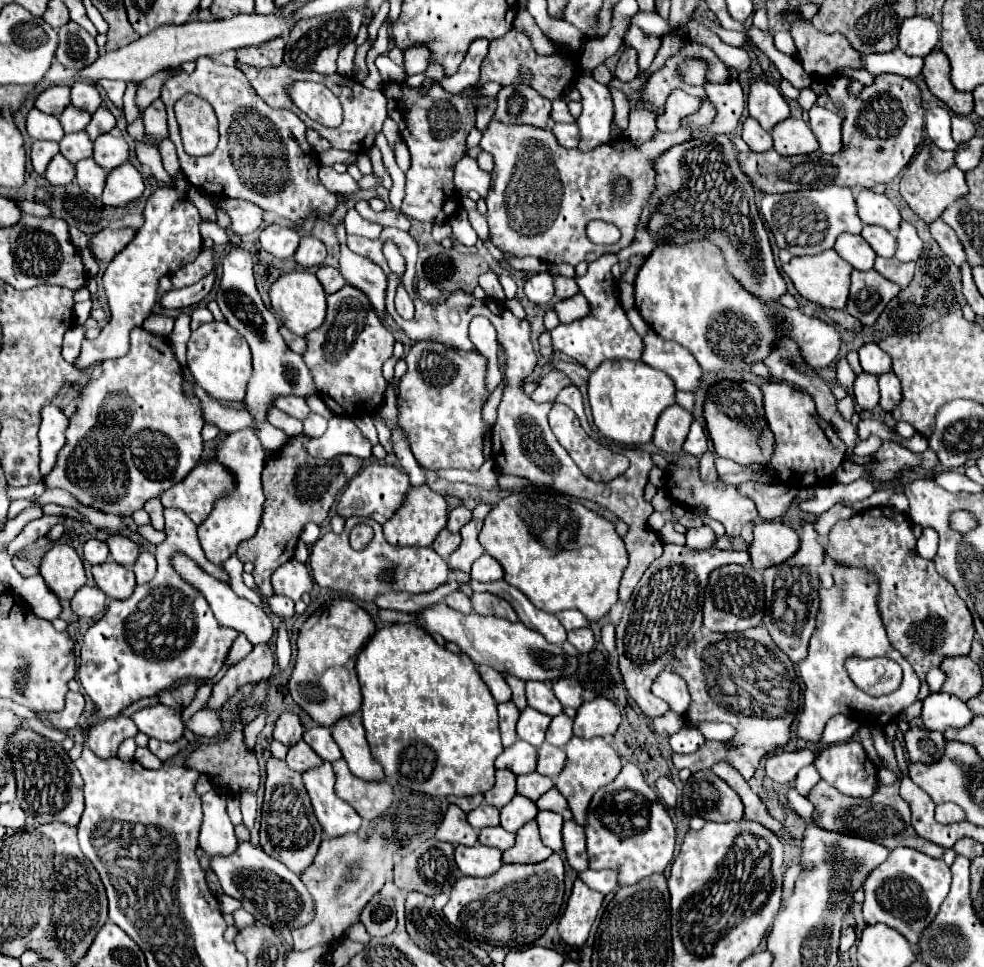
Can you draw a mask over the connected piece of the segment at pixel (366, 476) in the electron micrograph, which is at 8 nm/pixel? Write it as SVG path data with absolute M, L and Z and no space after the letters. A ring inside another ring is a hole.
M372 463L372 465L366 465L356 477L350 479L348 487L344 489L344 493L338 501L336 511L344 519L358 515L358 517L370 517L382 525L402 505L408 487L410 487L410 481L408 481L408 475L404 471L400 471L394 465L386 465L386 463Z

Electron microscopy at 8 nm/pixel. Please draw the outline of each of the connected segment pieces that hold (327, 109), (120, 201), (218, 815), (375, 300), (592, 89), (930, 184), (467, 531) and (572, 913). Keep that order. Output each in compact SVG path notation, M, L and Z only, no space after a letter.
M298 81L292 83L290 97L298 105L298 109L304 111L310 119L326 127L342 125L340 99L328 87L312 81Z
M122 163L120 167L112 169L106 179L106 187L102 193L102 203L104 205L124 205L130 201L140 199L144 193L144 181L138 169L130 163Z
M212 789L202 795L202 803L204 821L200 827L198 847L208 857L230 857L238 847L238 839L226 813L226 799Z
M343 221L336 227L335 233L340 244L340 273L350 285L366 293L378 313L384 313L384 299L388 289L386 273L374 261L356 255L346 247L347 233Z
M582 75L576 89L580 91L584 105L582 115L576 119L580 127L580 149L588 151L610 141L614 103L608 87L600 85L590 75Z
M922 143L920 151L912 157L912 161L908 163L908 167L902 171L902 179L900 179L900 195L904 197L904 201L908 203L908 207L922 219L922 221L932 221L938 219L940 213L944 211L944 207L948 207L952 201L956 201L956 197L962 197L966 193L966 181L964 181L964 173L952 165L946 171L934 173L928 167L930 161L930 145Z
M480 503L472 513L472 521L468 525L464 525L460 529L460 535L462 535L462 543L460 547L448 557L448 567L452 571L462 571L462 573L470 573L470 567L472 563L484 555L484 549L482 545L478 543L478 533L482 529L482 523L484 523L484 517L488 515L490 511L490 505L486 503Z
M576 879L572 895L566 905L566 911L558 923L558 933L568 945L586 943L590 927L602 905L602 899L604 899L602 893L588 889L588 885L584 885L580 879Z

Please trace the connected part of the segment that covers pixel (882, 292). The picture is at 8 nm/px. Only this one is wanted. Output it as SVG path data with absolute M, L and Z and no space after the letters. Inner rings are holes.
M876 269L852 271L852 285L846 311L856 317L862 325L872 325L884 311L888 301L896 297L900 287L884 279Z

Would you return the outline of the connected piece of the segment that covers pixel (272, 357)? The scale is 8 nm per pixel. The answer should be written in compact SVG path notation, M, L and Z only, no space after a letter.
M234 247L224 257L224 271L222 271L220 287L216 291L216 303L226 317L226 323L234 327L248 341L252 351L254 371L248 381L248 393L244 401L248 405L248 411L254 415L254 419L262 421L266 409L272 407L272 401L280 395L316 393L316 387L312 385L312 375L304 365L302 355L288 349L288 345L278 333L278 319L264 307L254 283L252 257L242 247Z

